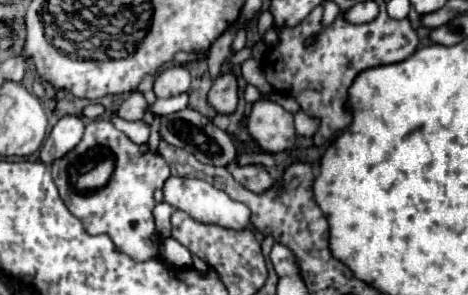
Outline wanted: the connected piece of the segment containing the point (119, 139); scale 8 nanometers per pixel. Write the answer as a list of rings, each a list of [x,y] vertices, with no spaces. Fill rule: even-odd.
[[[92,120],[86,124],[80,144],[64,158],[52,162],[52,176],[64,204],[76,218],[80,218],[88,234],[108,234],[116,244],[116,250],[124,252],[132,260],[142,262],[160,254],[162,238],[156,232],[152,216],[156,204],[154,192],[156,188],[162,188],[170,176],[170,168],[158,152],[150,150],[148,144],[132,142],[124,132],[114,128],[110,120]],[[108,156],[114,158],[114,172],[108,184],[96,190],[78,190],[76,180]]]

